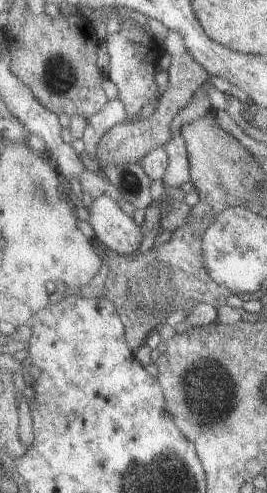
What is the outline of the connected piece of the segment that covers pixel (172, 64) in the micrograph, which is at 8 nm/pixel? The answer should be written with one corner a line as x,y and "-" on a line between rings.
169,31
163,45
167,54
166,69
168,70
169,82
154,115
148,117
148,119
138,118
136,121
125,121
112,127
104,135
98,149
96,149
96,158
100,167
105,168
108,163
124,165
125,163
142,161
143,157
153,149
164,147
172,137
171,125
176,115
190,103
197,91
209,81
209,71
206,71
205,67
202,67
189,55
184,37
180,33

